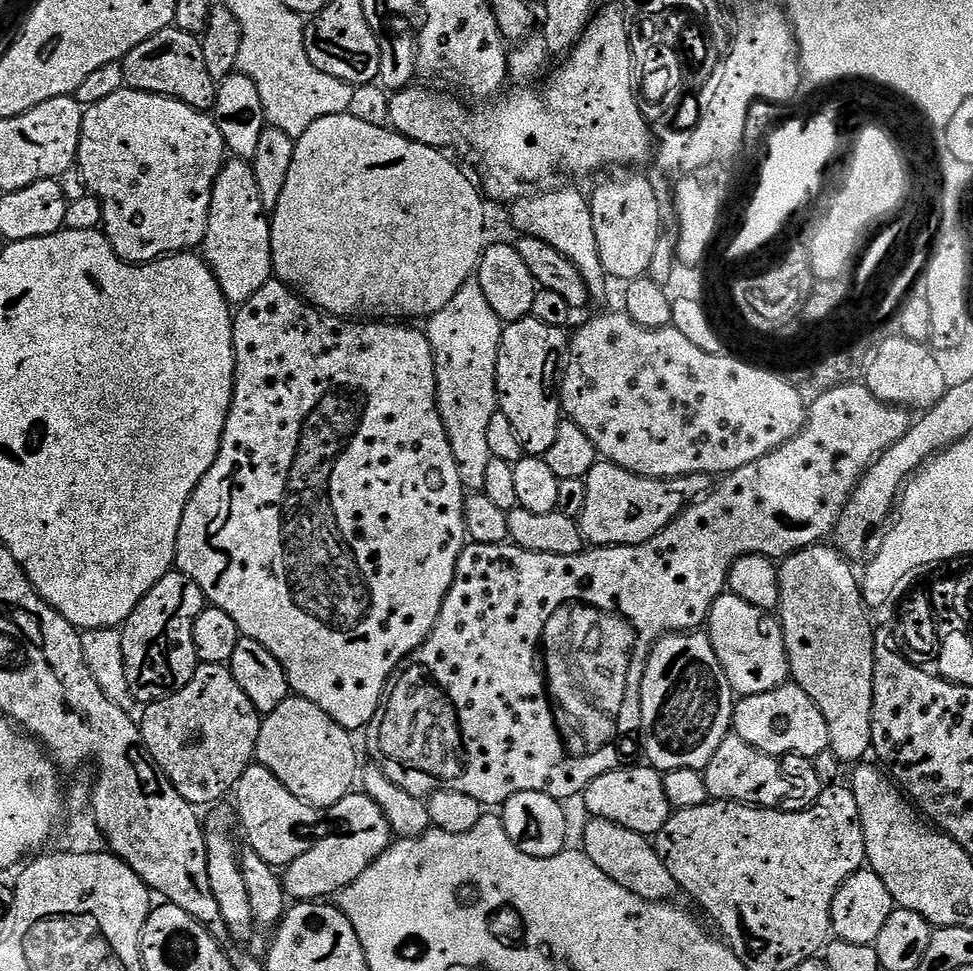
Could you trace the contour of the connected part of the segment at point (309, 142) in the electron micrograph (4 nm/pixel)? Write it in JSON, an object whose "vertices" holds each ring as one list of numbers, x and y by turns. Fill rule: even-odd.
{"vertices":[[343,112,337,116,318,118,306,134,295,137,294,162,290,162,290,174,286,174,286,186,278,198,278,206,271,209,272,221,272,270,278,279,291,288,313,308,318,308,329,316,363,318,368,322,424,322,428,317,438,314,458,290,468,280,477,275,480,259,486,247,484,227,488,216,484,213,485,197,481,189,451,160,451,155,441,149,431,148,422,142,414,142,401,132,388,126,370,126,359,114]]}

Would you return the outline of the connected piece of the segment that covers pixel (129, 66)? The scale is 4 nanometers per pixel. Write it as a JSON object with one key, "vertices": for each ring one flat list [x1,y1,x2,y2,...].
{"vertices":[[175,26,162,30,154,34,154,38,146,38,142,46,134,46,134,50,124,56,122,63,127,87,181,100,186,102,186,106,200,112,215,109,218,81,210,78,200,40,189,32]]}

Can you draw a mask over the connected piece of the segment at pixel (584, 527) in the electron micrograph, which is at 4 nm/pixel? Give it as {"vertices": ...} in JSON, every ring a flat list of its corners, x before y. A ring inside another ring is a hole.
{"vertices":[[607,462,594,465,583,481,586,506,582,506,578,521,580,533,589,545,598,548,644,544,710,488,707,476,676,476,673,480,656,480,652,476,637,476,635,472]]}

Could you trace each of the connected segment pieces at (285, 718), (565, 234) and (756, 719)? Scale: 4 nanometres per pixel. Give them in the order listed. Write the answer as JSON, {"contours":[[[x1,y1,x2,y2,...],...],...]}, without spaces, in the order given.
{"contours":[[[292,694,282,702,282,706,278,706,278,710,267,713,261,719,255,763,266,766,266,770,270,770,270,774,274,774,274,778,278,778,278,782,282,782,282,786,294,794,294,798,302,798,302,802,314,809,327,810,346,798,353,791,355,784,352,783,355,780,357,783,356,744,352,736,349,729,338,726,338,722,334,722,334,718,327,716,317,704]],[[556,188,553,192,540,192,537,196,530,196,521,198,511,205,512,224,517,228,517,233,520,236,533,236,534,238,538,238,542,242,554,246,554,250,558,250,558,254,570,258,570,262,574,262,574,266,578,266,580,277,586,282,589,297,593,301,602,299,608,292,610,278,604,273,604,267,598,258,598,241,594,238,592,206,586,199,585,193,583,196,576,188]],[[794,682,782,683,774,690,766,690,766,694,739,697,732,710,732,732,742,738,742,742,750,742,750,746,777,758,789,755,812,760,818,754,829,751,830,730,826,730,826,718,822,718,822,710,818,710,818,706,814,706,814,698,810,698,810,694,806,694,806,690]]]}

